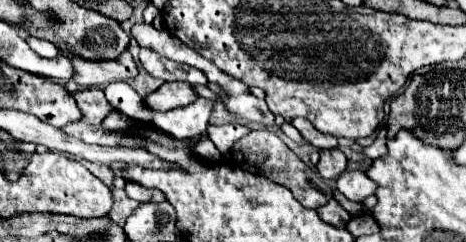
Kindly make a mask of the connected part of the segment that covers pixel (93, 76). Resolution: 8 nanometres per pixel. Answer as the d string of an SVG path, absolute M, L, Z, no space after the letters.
M61 51L75 65L75 83L81 87L105 87L113 81L129 81L137 77L137 65L129 51L123 51L115 61L85 61L73 57L69 51Z

